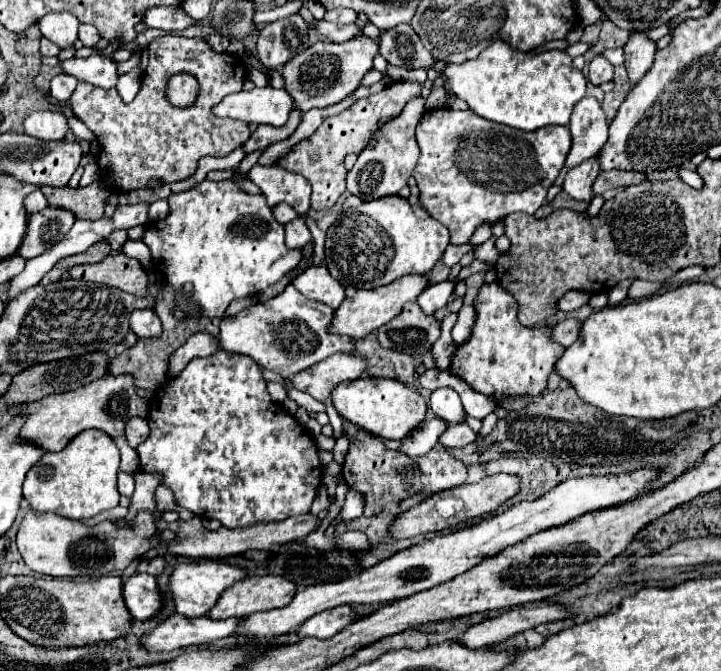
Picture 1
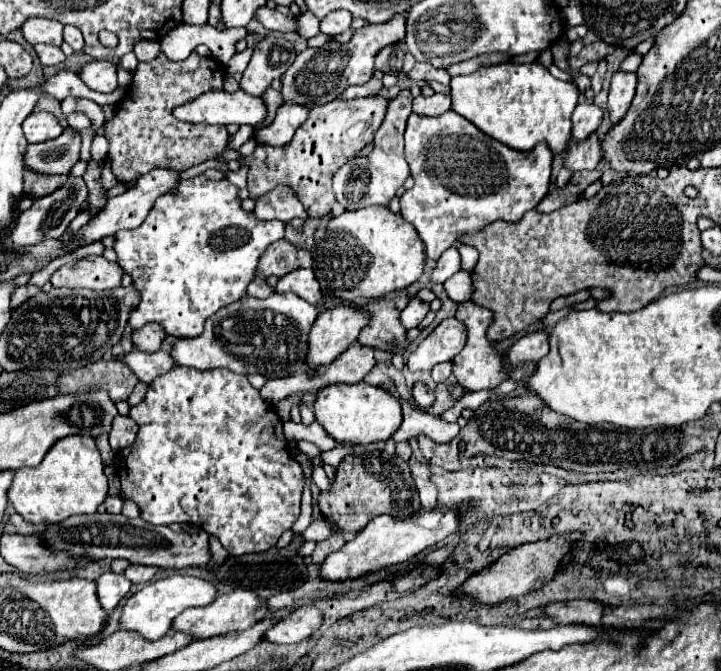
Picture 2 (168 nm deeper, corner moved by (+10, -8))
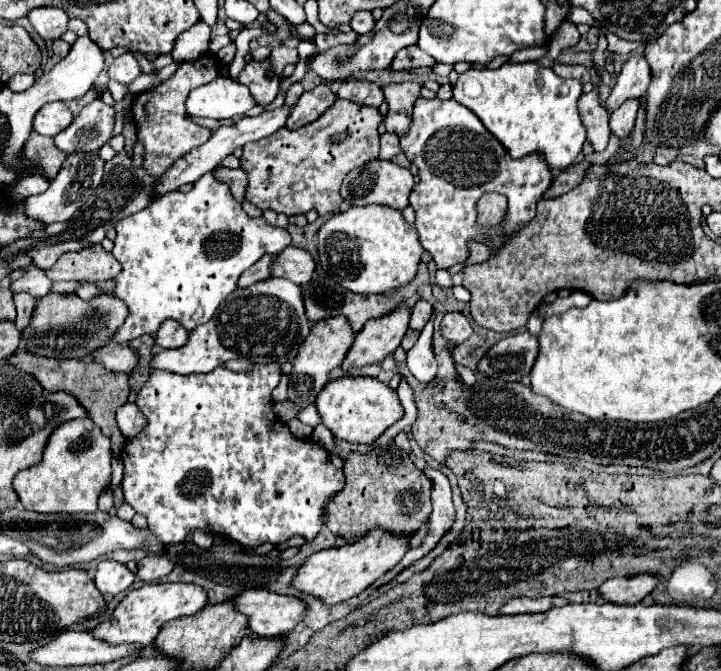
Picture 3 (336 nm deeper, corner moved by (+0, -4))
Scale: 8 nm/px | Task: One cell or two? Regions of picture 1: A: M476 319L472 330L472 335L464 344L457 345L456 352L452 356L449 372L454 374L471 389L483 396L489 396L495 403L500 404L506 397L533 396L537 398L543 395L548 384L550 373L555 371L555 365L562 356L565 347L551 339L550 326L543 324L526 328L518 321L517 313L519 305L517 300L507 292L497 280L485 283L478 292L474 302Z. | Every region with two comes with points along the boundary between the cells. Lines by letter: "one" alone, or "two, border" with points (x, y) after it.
A: one

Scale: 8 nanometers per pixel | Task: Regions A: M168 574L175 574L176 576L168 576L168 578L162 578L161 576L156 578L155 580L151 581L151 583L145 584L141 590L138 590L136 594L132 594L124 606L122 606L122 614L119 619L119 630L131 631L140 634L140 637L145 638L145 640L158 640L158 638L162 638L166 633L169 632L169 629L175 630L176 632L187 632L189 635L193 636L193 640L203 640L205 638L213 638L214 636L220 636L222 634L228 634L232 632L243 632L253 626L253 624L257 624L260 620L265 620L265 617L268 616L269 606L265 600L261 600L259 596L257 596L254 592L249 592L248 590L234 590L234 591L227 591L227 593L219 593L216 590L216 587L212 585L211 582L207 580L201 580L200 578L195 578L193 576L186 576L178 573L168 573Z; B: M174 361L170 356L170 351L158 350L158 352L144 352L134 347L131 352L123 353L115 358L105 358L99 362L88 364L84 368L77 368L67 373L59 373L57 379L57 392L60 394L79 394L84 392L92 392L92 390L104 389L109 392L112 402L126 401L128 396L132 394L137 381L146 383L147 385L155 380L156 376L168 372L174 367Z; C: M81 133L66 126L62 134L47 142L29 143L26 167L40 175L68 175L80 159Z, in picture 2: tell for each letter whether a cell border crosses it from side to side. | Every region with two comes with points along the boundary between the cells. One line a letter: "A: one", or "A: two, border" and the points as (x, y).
A: two, border (219, 594), (205, 605), (188, 607), (182, 611), (170, 623), (171, 628)
B: two, border (114, 358), (118, 358), (137, 380)
C: one

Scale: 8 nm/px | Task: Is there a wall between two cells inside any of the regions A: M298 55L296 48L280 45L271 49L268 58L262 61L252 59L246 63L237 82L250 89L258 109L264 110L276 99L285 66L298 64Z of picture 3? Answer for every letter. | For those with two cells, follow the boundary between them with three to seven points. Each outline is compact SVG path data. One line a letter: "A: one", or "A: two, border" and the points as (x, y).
A: one

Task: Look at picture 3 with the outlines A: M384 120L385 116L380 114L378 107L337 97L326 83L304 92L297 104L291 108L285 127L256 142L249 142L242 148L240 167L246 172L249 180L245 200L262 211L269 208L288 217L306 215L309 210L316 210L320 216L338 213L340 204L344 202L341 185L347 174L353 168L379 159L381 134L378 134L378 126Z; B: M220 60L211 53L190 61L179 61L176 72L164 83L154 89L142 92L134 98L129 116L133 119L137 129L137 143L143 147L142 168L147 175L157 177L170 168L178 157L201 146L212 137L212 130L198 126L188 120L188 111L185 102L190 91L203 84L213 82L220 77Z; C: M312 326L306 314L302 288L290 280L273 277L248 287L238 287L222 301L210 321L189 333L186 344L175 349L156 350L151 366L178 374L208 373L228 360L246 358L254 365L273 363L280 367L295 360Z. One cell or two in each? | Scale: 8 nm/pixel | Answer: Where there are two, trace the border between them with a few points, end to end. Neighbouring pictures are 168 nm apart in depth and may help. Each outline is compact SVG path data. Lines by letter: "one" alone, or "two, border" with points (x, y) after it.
A: two, border (336, 96), (334, 101), (312, 121), (292, 130), (284, 127)
B: one
C: one

